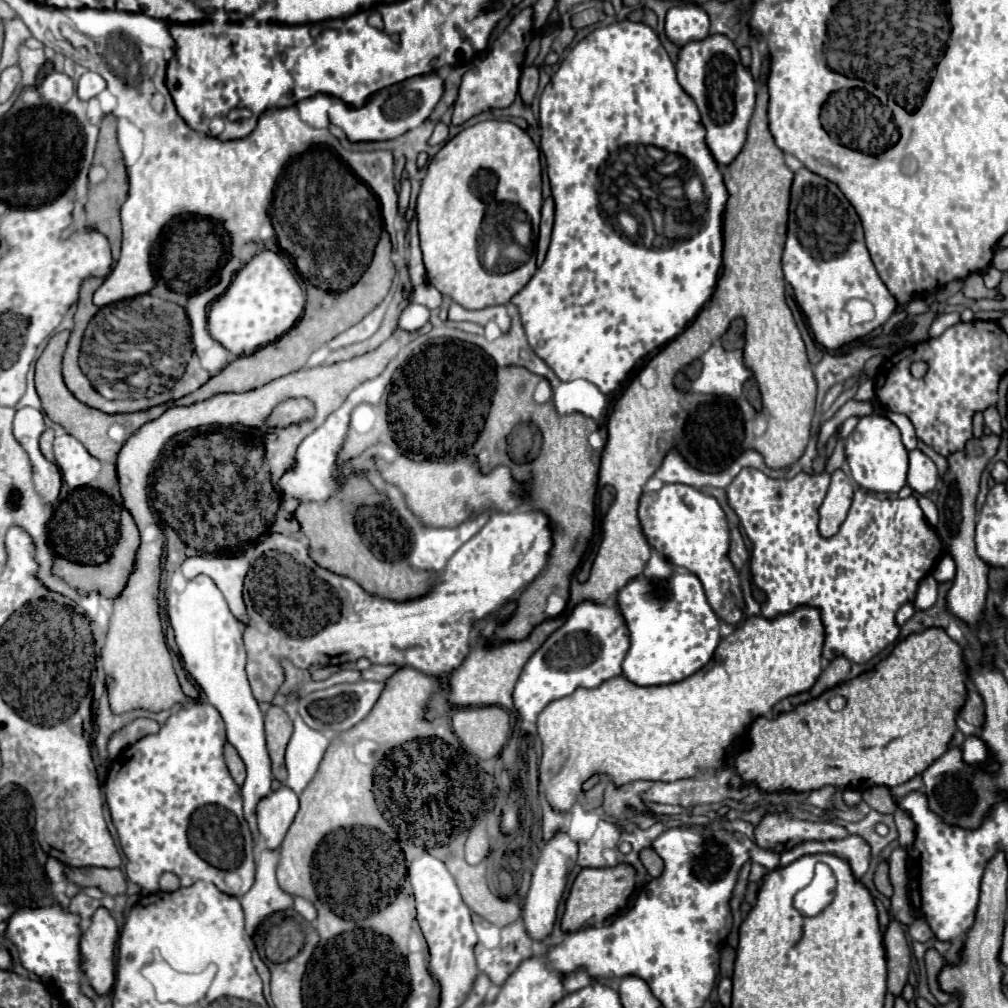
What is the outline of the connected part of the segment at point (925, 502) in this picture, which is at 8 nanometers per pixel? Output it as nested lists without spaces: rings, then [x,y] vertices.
[[[918,497],[918,501],[920,501],[920,507],[922,507],[922,511],[924,511],[924,517],[926,517],[926,521],[934,527],[936,525],[936,519],[938,519],[938,513],[936,513],[936,505],[928,499],[928,497]]]

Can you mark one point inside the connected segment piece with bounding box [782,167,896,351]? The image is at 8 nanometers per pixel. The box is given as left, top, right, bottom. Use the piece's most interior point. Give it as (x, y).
(825, 260)

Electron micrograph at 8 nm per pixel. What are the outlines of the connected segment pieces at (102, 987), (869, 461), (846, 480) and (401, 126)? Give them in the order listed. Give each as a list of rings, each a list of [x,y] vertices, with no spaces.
[[[96,909],[90,927],[80,937],[80,969],[98,995],[108,995],[114,985],[114,947],[118,925],[106,909]]]
[[[870,415],[860,419],[854,433],[846,439],[846,461],[854,481],[868,491],[898,493],[906,485],[908,451],[902,445],[898,427],[888,417]]]
[[[836,469],[832,473],[828,495],[820,507],[820,533],[824,537],[830,537],[838,531],[850,509],[852,495],[854,495],[854,481],[842,469]]]
[[[432,71],[426,75],[410,77],[402,83],[390,85],[374,93],[368,99],[368,103],[358,109],[346,105],[344,101],[334,101],[328,115],[330,115],[330,123],[342,127],[350,141],[386,141],[386,139],[396,139],[406,131],[422,125],[432,115],[442,95],[444,95],[444,81],[436,71]]]

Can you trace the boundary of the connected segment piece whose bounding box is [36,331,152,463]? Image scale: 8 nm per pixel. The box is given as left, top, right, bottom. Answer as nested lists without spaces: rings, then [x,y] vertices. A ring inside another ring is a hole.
[[[60,331],[56,333],[44,353],[40,355],[40,359],[36,361],[36,391],[40,395],[40,401],[42,401],[42,409],[44,413],[58,425],[64,427],[64,431],[72,437],[76,437],[88,451],[90,455],[94,455],[96,459],[100,461],[108,461],[108,463],[114,463],[116,461],[116,455],[122,447],[122,443],[138,429],[142,427],[146,421],[152,421],[152,407],[150,409],[144,409],[144,411],[136,411],[136,413],[122,413],[122,415],[108,415],[108,413],[102,413],[98,409],[92,409],[84,403],[80,403],[72,393],[70,389],[66,387],[64,383],[64,377],[62,377],[62,355],[66,351],[66,343],[68,343],[68,337],[70,337],[70,331]],[[110,425],[120,425],[122,431],[118,433],[118,439],[114,441],[110,437]]]

